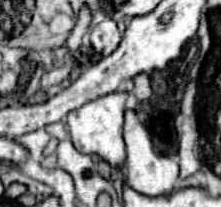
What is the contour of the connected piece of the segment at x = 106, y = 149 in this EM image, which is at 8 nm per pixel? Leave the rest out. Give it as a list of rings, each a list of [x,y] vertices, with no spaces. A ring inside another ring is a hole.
[[[115,92],[97,100],[87,102],[85,106],[67,114],[67,126],[73,146],[81,154],[97,154],[101,160],[109,162],[111,168],[119,170],[125,166],[125,142],[123,142],[123,112],[125,112],[125,92]]]

